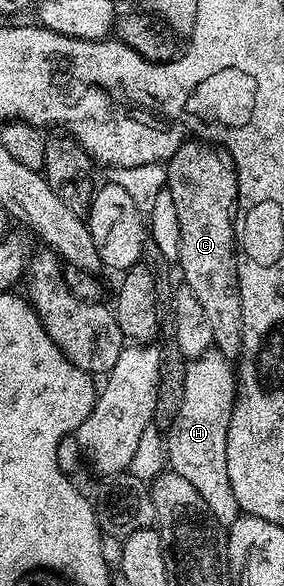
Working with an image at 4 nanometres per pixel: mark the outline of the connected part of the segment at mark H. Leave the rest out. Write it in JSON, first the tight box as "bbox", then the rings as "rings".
{"bbox":[165,349,239,527],"rings":[[[214,349],[192,358],[182,372],[180,405],[165,437],[170,470],[191,483],[223,527],[233,525],[239,506],[227,476],[226,437],[237,390],[232,365]]]}

